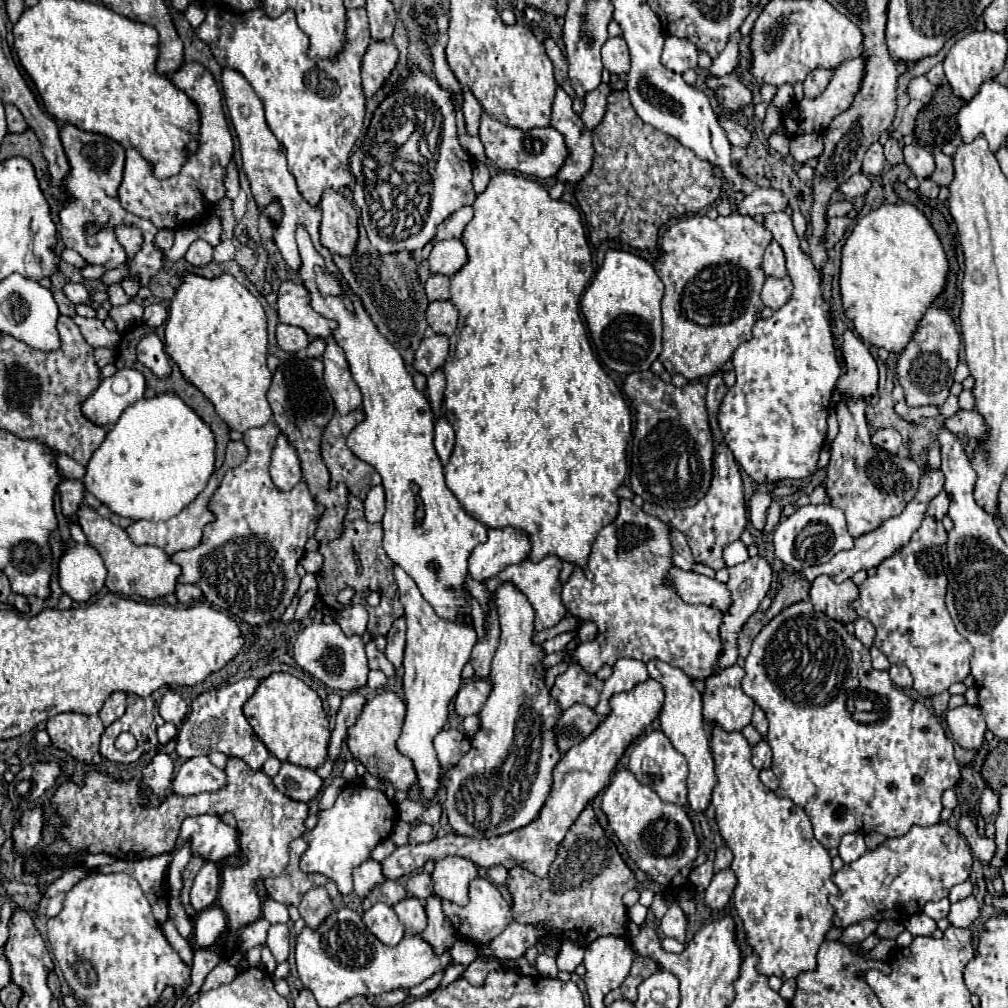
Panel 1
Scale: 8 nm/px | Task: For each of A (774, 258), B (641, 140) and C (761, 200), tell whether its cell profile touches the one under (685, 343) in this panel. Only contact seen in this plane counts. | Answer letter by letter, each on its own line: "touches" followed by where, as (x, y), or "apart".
A: touches (762, 259)
B: touches (685, 215)
C: touches (744, 214)

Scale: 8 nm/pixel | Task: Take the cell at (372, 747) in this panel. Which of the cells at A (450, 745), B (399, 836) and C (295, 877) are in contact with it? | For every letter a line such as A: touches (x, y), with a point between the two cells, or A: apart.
A: apart
B: apart
C: apart

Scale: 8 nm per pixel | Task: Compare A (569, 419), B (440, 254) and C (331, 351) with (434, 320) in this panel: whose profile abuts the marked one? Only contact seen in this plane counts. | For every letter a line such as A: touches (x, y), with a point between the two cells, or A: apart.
A: touches (458, 315)
B: apart
C: apart

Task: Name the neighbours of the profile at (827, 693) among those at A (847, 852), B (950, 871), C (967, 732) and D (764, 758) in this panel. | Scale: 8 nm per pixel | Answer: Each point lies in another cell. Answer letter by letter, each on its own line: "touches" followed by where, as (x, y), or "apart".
A: touches (847, 833)
B: touches (911, 827)
C: touches (950, 737)
D: touches (771, 751)

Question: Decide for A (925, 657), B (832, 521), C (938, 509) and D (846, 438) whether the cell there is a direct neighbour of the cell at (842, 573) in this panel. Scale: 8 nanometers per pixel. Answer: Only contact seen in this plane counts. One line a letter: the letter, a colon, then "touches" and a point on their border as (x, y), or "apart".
A: touches (903, 545)
B: touches (829, 559)
C: touches (931, 499)
D: touches (899, 513)

